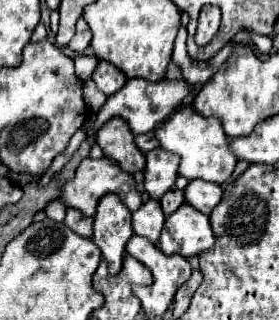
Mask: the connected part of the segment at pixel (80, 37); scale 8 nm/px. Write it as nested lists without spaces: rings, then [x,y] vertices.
[[[80,18],[78,24],[76,24],[76,34],[74,34],[74,38],[68,42],[68,48],[70,48],[72,52],[76,52],[76,54],[82,54],[82,52],[86,50],[86,46],[90,44],[90,38],[92,38],[90,28],[88,28],[88,24],[84,22],[84,18]]]

